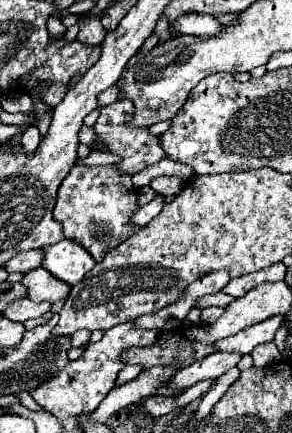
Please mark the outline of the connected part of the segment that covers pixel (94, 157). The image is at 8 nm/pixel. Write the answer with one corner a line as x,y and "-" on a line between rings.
92,150
91,153
84,159
77,159
75,165
84,165
84,166
98,166
98,165
113,165
120,162
121,158
119,156
99,152
99,150

